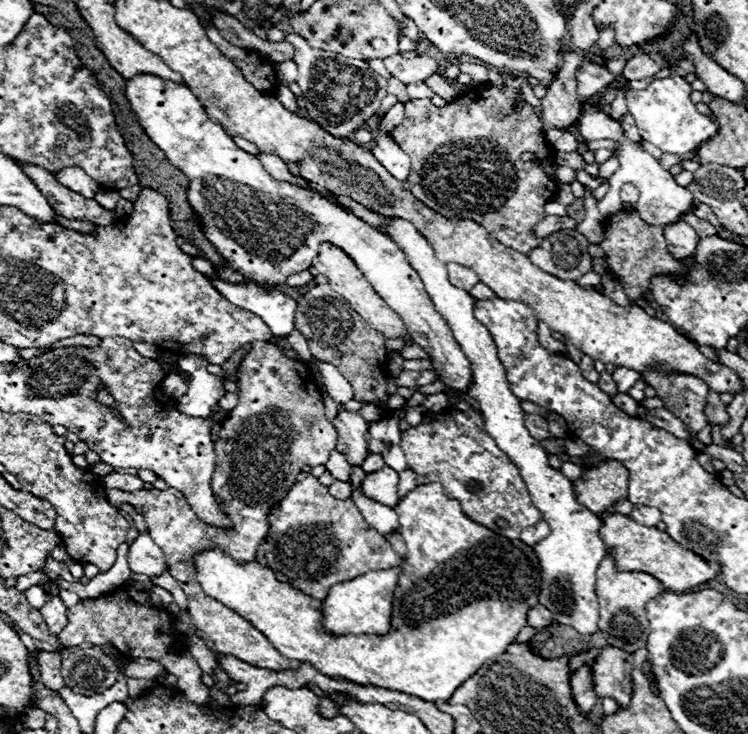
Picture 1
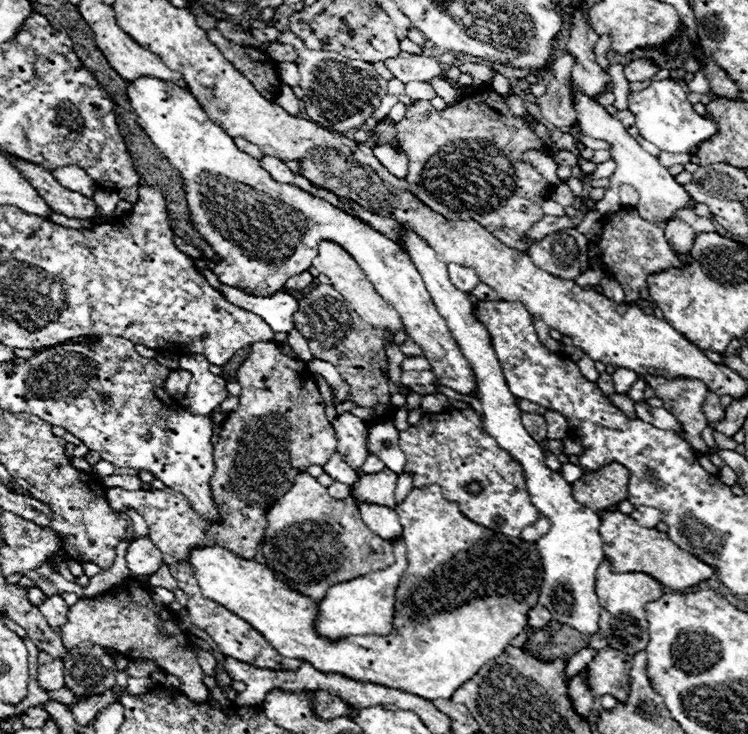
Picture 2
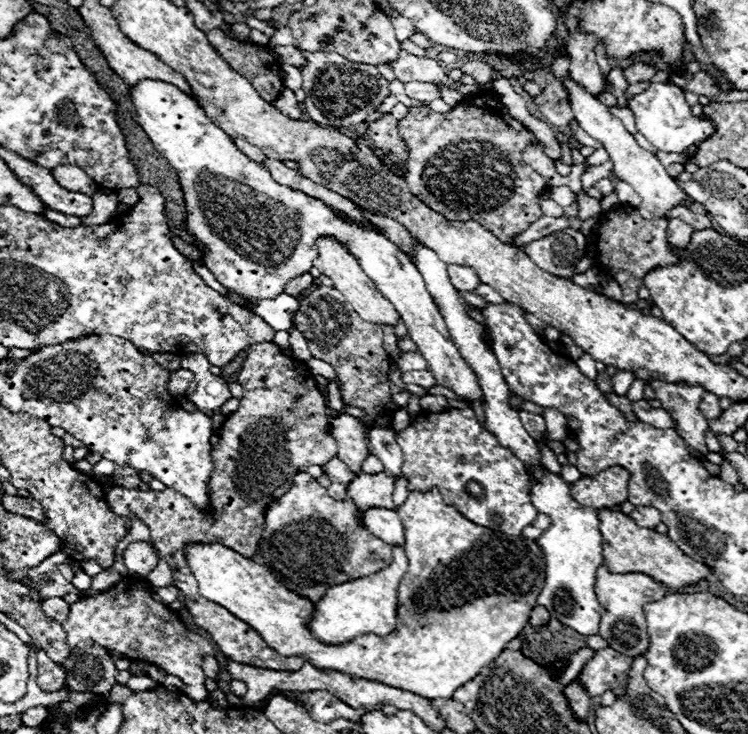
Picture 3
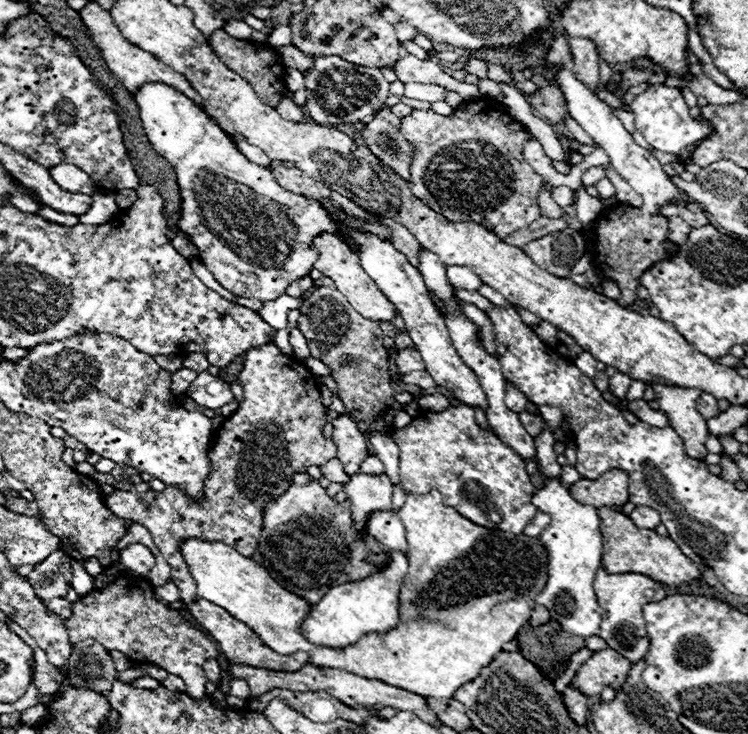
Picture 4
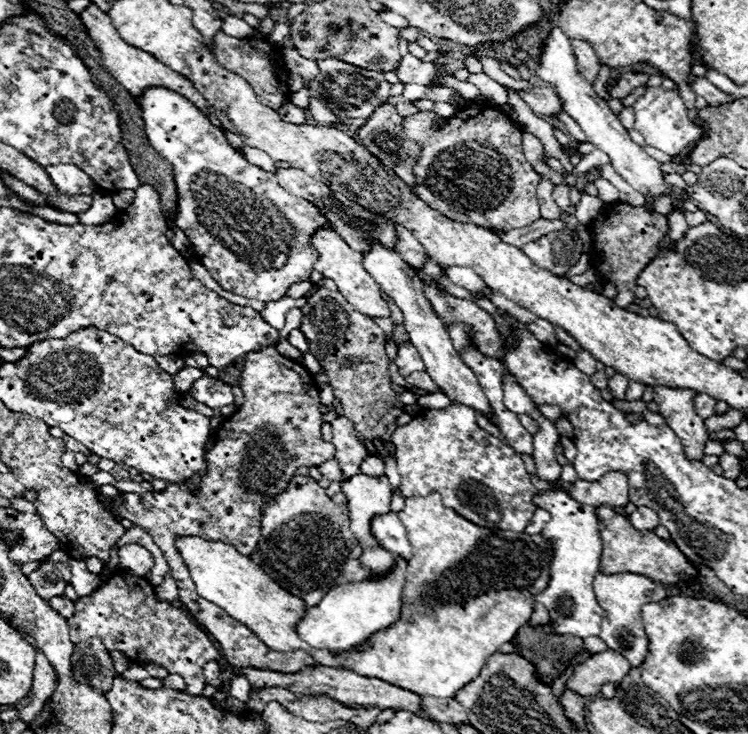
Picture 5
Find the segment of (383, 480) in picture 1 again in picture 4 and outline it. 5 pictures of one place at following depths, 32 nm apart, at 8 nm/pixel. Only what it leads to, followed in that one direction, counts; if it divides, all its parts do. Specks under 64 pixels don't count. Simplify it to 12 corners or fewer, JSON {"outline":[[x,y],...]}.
{"outline":[[356,474],[342,486],[352,528],[366,530],[372,512],[392,510],[386,474]]}

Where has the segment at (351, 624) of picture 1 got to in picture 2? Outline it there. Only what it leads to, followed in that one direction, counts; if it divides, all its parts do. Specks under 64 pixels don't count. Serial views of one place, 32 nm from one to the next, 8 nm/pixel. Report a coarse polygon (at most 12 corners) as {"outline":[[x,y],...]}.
{"outline":[[406,552],[374,574],[334,584],[318,602],[330,640],[390,634]]}

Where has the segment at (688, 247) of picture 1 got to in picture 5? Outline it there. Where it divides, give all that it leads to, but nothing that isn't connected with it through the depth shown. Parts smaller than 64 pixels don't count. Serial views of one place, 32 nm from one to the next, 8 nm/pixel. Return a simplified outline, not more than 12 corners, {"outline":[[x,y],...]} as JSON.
{"outline":[[682,210],[668,216],[668,238],[678,240],[686,232]]}

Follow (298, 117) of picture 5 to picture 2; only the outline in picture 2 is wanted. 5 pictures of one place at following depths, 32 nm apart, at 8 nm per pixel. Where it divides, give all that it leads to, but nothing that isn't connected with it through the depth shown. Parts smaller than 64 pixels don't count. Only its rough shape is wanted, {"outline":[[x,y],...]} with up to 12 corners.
{"outline":[[280,88],[276,102],[290,116],[300,114],[292,88]]}

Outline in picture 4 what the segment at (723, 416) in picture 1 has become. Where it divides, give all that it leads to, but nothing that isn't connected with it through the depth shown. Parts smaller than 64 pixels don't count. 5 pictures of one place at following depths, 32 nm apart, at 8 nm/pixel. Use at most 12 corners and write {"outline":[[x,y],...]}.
{"outline":[[700,394],[696,410],[702,418],[718,416],[718,400]]}

